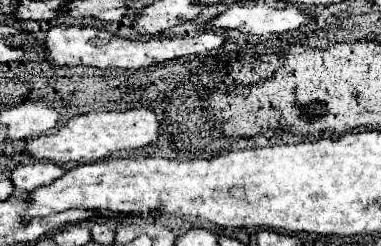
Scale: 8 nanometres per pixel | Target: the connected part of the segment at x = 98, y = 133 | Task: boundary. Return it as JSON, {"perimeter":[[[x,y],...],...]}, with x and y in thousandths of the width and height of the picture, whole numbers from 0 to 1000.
{"perimeter":[[[346,439],[346,447],[299,447],[299,455],[231,455],[215,472],[194,472],[173,512],[136,528],[126,553],[89,561],[63,602],[94,650],[131,650],[147,667],[178,659],[252,659],[262,642],[294,634],[315,610],[378,602],[415,569],[420,496],[409,463],[388,439]]]}

